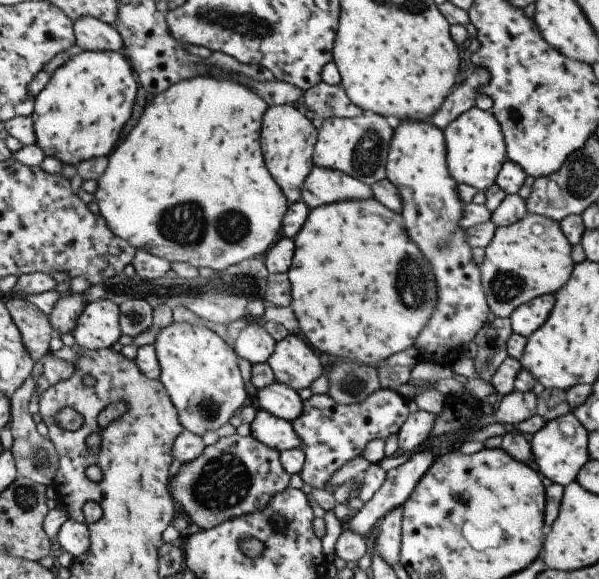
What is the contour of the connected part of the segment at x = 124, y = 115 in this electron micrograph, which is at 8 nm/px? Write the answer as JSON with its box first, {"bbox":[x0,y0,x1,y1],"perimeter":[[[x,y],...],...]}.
{"bbox":[35,51,138,166],"perimeter":[[[84,51],[72,57],[51,75],[49,82],[35,98],[35,131],[37,144],[43,148],[48,160],[54,158],[61,166],[78,164],[110,156],[120,142],[124,126],[132,118],[132,110],[138,94],[137,78],[134,78],[130,62],[118,51]]]}

